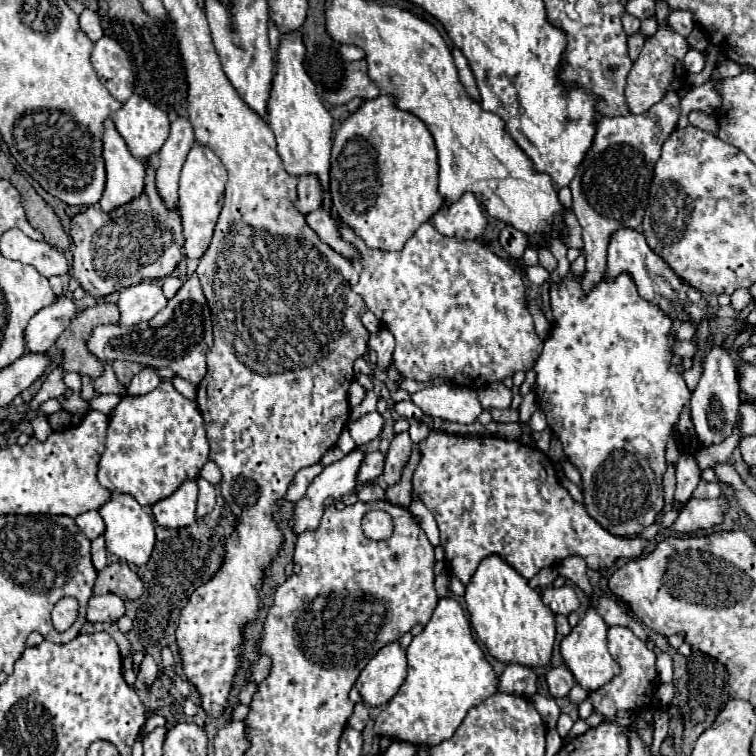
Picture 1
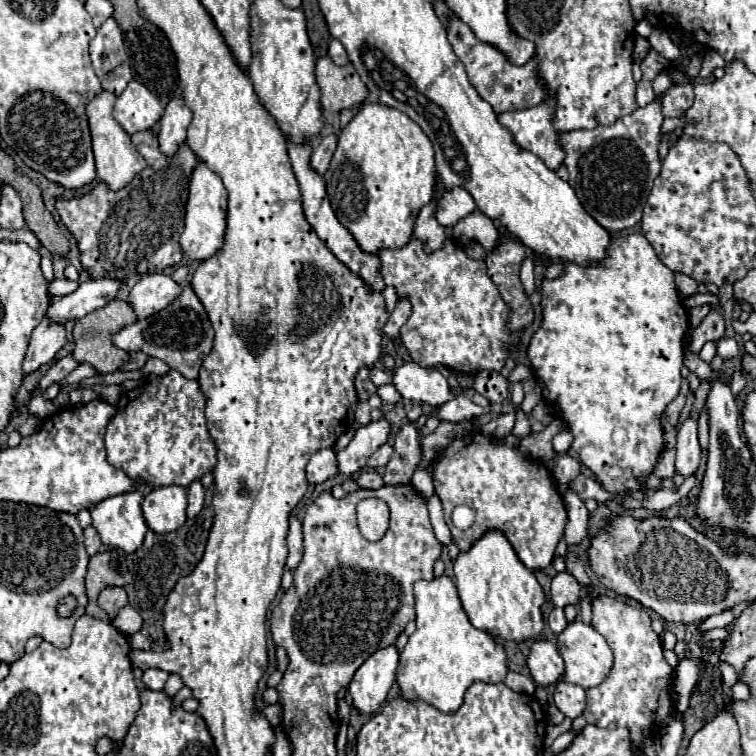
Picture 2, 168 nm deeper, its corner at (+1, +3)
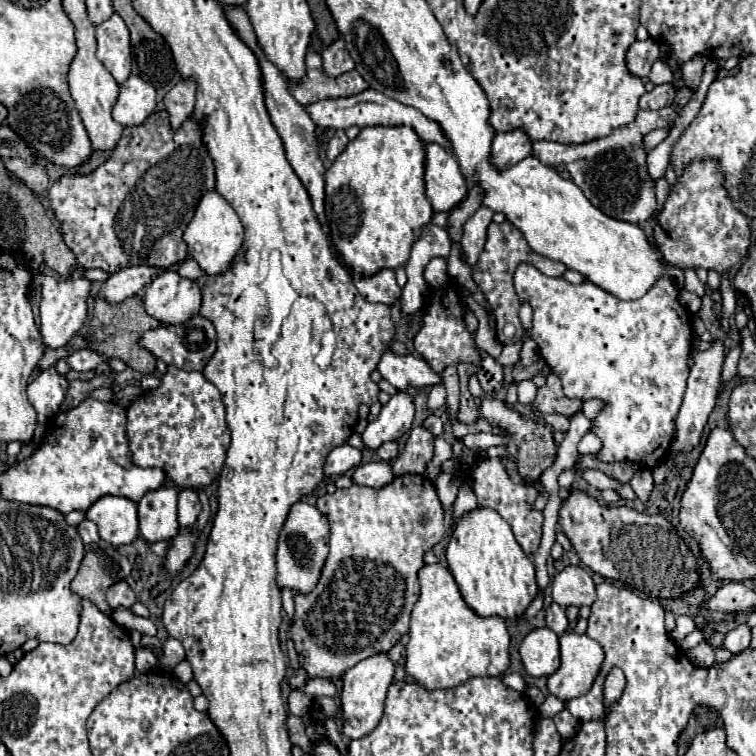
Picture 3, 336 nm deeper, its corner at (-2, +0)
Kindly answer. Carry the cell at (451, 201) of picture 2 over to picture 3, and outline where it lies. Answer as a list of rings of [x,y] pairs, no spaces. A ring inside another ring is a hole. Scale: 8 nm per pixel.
[[[425,143],[425,195],[433,211],[451,211],[467,195],[459,163],[441,145]]]

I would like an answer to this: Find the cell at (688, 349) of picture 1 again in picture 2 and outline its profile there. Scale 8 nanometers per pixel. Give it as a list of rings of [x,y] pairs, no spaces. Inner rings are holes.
[[[710,310],[710,314],[702,320],[700,326],[696,326],[692,332],[690,332],[690,342],[688,342],[688,350],[690,352],[700,352],[700,348],[714,340],[718,342],[722,336],[724,336],[724,330],[726,330],[726,324],[724,324],[724,318],[720,316],[720,312],[716,310]]]

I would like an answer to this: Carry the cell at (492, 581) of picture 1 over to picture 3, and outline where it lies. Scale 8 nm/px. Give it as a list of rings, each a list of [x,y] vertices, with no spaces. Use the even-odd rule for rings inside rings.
[[[477,507],[463,513],[447,545],[447,563],[467,605],[481,617],[499,615],[513,619],[521,615],[539,593],[535,565],[521,549],[509,523],[491,507]]]

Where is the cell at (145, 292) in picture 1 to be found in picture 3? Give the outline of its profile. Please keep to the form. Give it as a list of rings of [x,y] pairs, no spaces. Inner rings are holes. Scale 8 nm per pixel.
[[[167,269],[145,287],[145,309],[151,317],[167,323],[181,325],[195,317],[201,307],[201,289],[195,281],[181,277],[177,271]]]

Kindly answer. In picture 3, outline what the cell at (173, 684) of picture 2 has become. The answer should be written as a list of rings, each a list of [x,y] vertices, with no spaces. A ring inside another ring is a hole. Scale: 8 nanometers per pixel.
[[[183,659],[175,669],[173,669],[175,677],[181,681],[181,683],[189,683],[193,679],[193,671],[191,671],[191,665],[187,659]]]

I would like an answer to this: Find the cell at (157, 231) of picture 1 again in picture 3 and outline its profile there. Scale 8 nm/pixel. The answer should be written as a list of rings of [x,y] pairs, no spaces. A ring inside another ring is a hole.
[[[167,111],[153,113],[143,125],[125,127],[123,137],[111,157],[89,175],[67,173],[49,189],[49,201],[61,225],[67,247],[85,269],[105,269],[117,273],[127,265],[159,265],[163,269],[183,263],[187,245],[183,231],[195,215],[201,195],[215,189],[215,167],[203,143],[203,125],[193,117],[177,131],[169,125]]]

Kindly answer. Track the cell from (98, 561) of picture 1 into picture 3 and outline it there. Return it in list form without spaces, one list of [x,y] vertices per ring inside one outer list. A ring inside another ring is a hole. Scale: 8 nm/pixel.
[[[83,519],[79,525],[77,525],[77,533],[79,537],[83,539],[85,545],[91,545],[91,543],[97,543],[99,541],[99,533],[97,533],[97,525],[89,519]]]

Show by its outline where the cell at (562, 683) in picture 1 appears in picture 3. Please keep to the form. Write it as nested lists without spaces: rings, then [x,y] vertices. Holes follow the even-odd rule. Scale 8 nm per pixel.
[[[549,627],[533,629],[519,647],[525,671],[533,677],[547,677],[559,669],[557,651],[557,633]]]

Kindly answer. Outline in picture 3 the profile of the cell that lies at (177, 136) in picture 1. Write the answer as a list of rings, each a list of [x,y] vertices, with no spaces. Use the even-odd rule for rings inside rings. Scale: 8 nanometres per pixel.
[[[189,77],[189,79],[181,79],[181,81],[165,95],[163,103],[165,103],[165,109],[167,109],[167,113],[169,113],[169,119],[171,119],[171,127],[173,127],[173,129],[179,129],[181,123],[191,117],[193,107],[195,107],[195,91],[197,91],[197,85],[195,85],[195,81]]]

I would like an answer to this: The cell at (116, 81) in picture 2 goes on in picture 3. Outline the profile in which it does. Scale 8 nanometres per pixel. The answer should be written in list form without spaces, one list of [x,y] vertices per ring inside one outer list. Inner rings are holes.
[[[117,13],[97,27],[97,59],[107,67],[117,83],[123,83],[131,73],[129,29]]]

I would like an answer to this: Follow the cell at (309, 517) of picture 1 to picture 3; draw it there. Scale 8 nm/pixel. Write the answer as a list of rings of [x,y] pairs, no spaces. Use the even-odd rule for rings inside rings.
[[[407,391],[391,395],[389,403],[383,405],[379,417],[363,431],[365,449],[377,449],[385,441],[397,441],[411,431],[415,415],[413,397]]]

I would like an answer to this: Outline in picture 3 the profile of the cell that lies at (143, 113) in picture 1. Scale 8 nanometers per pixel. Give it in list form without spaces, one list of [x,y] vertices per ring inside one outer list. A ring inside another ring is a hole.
[[[131,75],[119,87],[119,97],[113,105],[113,119],[127,125],[143,123],[155,111],[155,87],[137,75]]]

